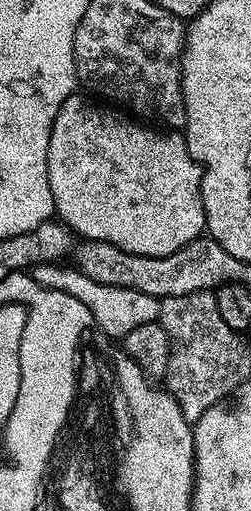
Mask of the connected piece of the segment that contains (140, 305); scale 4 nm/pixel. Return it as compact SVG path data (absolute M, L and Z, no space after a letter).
M58 263L50 266L48 269L41 269L38 265L38 273L34 272L32 269L29 270L30 278L34 280L38 277L36 283L41 281L46 281L44 284L45 289L49 289L52 285L58 285L56 291L64 291L70 289L68 295L72 295L72 299L78 299L82 297L83 301L86 301L84 307L88 307L88 311L92 315L92 319L96 319L96 323L101 327L103 333L111 339L121 339L128 335L128 331L133 331L136 327L140 327L140 323L152 323L153 321L158 321L158 316L162 310L162 303L159 298L153 297L152 295L144 295L140 291L132 291L128 287L112 287L109 289L98 289L100 283L96 283L88 277L88 275L82 273L82 270L77 268L73 273L58 273Z

